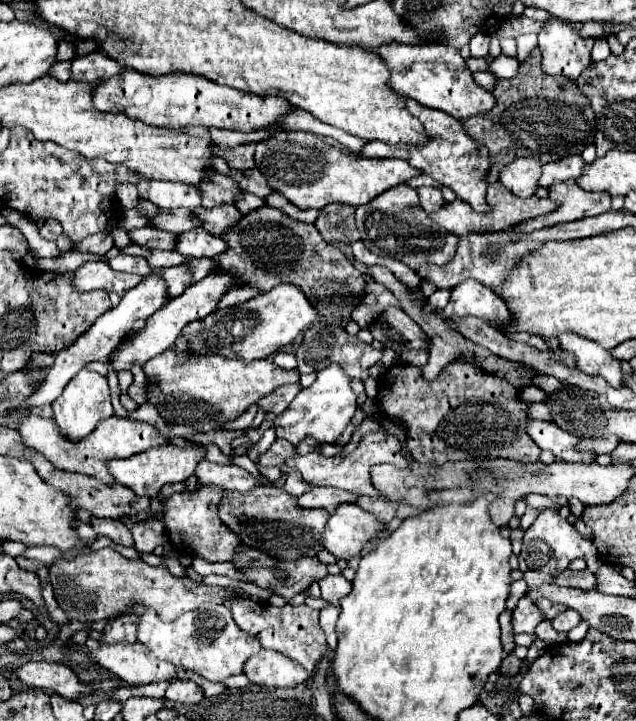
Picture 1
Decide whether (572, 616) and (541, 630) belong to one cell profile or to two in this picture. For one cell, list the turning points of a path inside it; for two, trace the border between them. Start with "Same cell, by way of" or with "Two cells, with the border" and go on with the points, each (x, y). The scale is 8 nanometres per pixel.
Two cells, with the border (551, 620), (552, 627), (554, 627), (556, 631), (564, 632), (567, 634)

